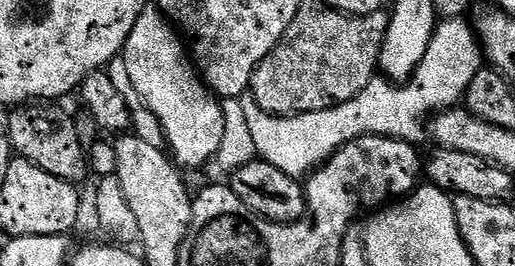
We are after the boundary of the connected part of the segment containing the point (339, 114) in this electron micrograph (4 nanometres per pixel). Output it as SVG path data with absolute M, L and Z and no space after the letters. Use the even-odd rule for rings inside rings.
M462 17L449 18L438 24L440 26L434 27L429 40L425 60L421 60L414 74L402 84L392 84L388 79L376 76L361 88L361 92L357 92L357 96L353 96L353 100L345 100L345 104L321 112L304 114L267 114L252 94L244 94L241 101L258 157L273 164L273 168L281 168L285 176L303 180L328 162L345 144L364 138L366 134L418 143L422 134L424 137L428 115L452 109L458 103L455 101L466 95L473 76L477 76L481 68L481 47L472 23Z

